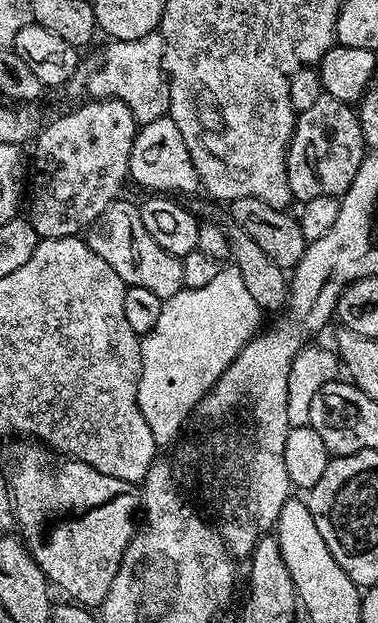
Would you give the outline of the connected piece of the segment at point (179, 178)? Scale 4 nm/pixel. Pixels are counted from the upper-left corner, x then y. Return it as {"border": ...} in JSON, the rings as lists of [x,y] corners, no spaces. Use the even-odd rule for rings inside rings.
{"border":[[[169,115],[152,119],[152,123],[139,128],[134,136],[128,177],[131,182],[135,181],[150,189],[146,191],[153,191],[158,195],[199,192],[200,182],[196,167],[192,167],[192,155],[188,155],[188,147],[184,147],[184,135],[180,135],[180,127],[176,127]]]}

